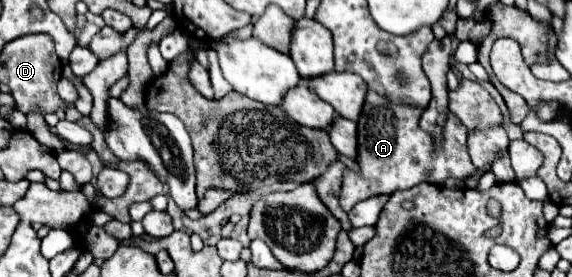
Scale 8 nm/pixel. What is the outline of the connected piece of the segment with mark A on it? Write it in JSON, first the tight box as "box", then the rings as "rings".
{"box":[341,92,481,210],"rings":[[[367,92],[363,114],[357,122],[359,126],[359,158],[357,164],[361,172],[345,172],[341,188],[341,206],[351,210],[357,202],[375,196],[375,194],[393,194],[397,190],[407,190],[425,180],[439,184],[443,178],[453,176],[465,180],[469,176],[479,176],[481,170],[473,166],[467,152],[467,134],[465,126],[453,118],[451,112],[443,128],[443,144],[439,150],[433,150],[433,138],[419,128],[419,108],[391,104],[387,98],[377,92]]]}

